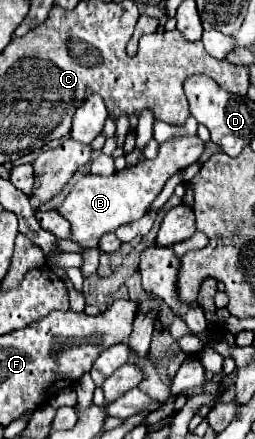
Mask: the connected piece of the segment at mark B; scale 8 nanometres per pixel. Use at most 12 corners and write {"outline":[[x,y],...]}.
{"outline":[[179,138],[111,176],[83,176],[59,212],[71,242],[147,214],[165,182],[205,144]]}

